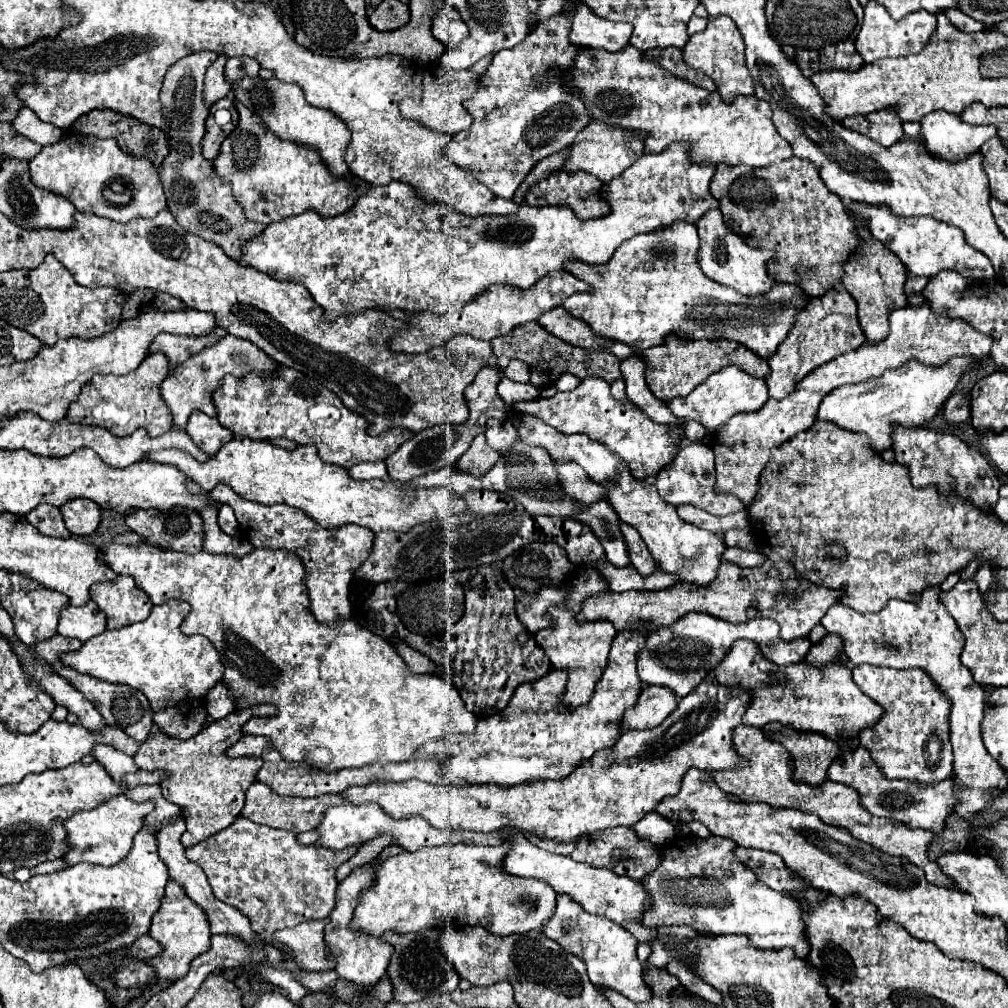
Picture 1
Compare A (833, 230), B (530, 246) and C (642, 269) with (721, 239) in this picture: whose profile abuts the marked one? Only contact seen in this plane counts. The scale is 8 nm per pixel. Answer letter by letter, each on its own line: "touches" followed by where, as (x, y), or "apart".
A: touches (749, 245)
B: touches (705, 213)
C: touches (720, 282)

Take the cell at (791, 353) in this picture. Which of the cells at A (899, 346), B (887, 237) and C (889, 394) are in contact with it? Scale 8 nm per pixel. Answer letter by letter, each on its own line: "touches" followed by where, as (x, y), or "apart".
A: touches (813, 370)
B: apart
C: apart

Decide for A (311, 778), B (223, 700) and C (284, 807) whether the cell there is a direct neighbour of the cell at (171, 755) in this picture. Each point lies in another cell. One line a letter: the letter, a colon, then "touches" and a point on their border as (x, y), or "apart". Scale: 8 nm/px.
A: touches (245, 755)
B: touches (223, 717)
C: touches (245, 796)

